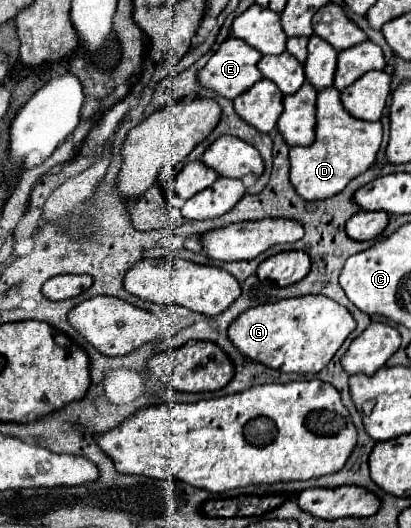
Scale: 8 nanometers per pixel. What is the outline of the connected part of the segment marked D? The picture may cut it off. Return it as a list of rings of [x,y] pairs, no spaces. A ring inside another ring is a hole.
[[[334,86],[318,94],[316,116],[314,144],[290,148],[290,182],[304,200],[324,200],[342,192],[352,178],[364,174],[376,162],[382,144],[382,122],[366,122],[350,116]]]

